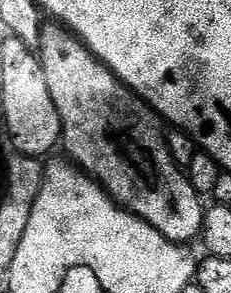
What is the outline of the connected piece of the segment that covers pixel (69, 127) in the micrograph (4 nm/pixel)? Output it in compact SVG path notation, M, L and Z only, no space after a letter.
M49 23L42 28L41 43L39 46L39 56L41 58L41 66L43 67L43 75L47 75L47 87L51 91L51 99L55 99L55 107L59 111L59 119L61 120L61 128L63 130L63 149L74 157L72 160L88 176L94 178L98 185L117 202L123 209L128 209L139 219L143 219L151 227L155 227L155 231L163 234L168 241L176 241L178 243L189 243L185 241L193 241L202 236L205 228L205 210L206 206L201 205L203 201L202 194L195 191L195 187L187 176L186 170L182 166L175 163L175 159L171 159L171 151L167 147L167 129L163 124L162 118L149 105L146 105L140 97L136 96L129 86L124 85L112 71L105 66L98 57L85 46L84 41L75 33L70 33L64 25L60 23Z

